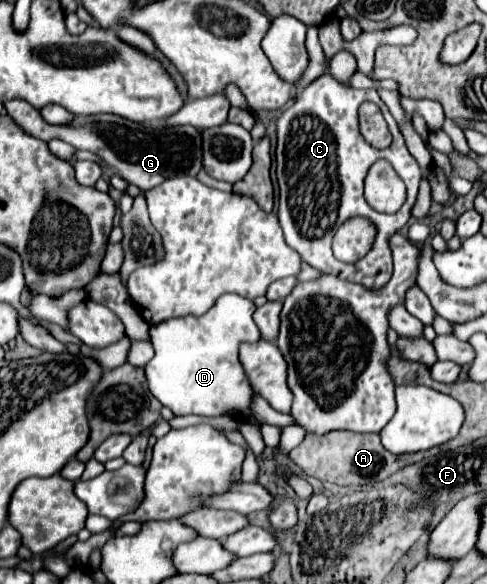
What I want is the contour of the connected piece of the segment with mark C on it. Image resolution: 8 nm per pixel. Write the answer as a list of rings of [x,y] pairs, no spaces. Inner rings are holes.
[[[331,74],[319,76],[319,80],[303,88],[295,102],[277,118],[275,160],[279,184],[277,218],[285,232],[285,242],[319,272],[339,276],[341,280],[355,282],[365,288],[383,288],[393,274],[393,260],[391,250],[387,248],[387,236],[401,230],[409,222],[411,206],[415,204],[417,188],[421,182],[421,168],[409,154],[399,126],[379,94],[375,90],[355,90],[347,84],[337,82]],[[365,100],[377,104],[385,122],[389,124],[393,142],[385,150],[369,146],[359,132],[357,108]],[[377,160],[387,160],[407,186],[407,200],[395,214],[375,212],[363,198],[363,180],[367,176],[367,170]],[[353,214],[365,214],[377,228],[377,234],[375,244],[367,252],[367,256],[363,256],[355,264],[345,264],[335,260],[335,256],[331,254],[331,240],[335,230]]]

